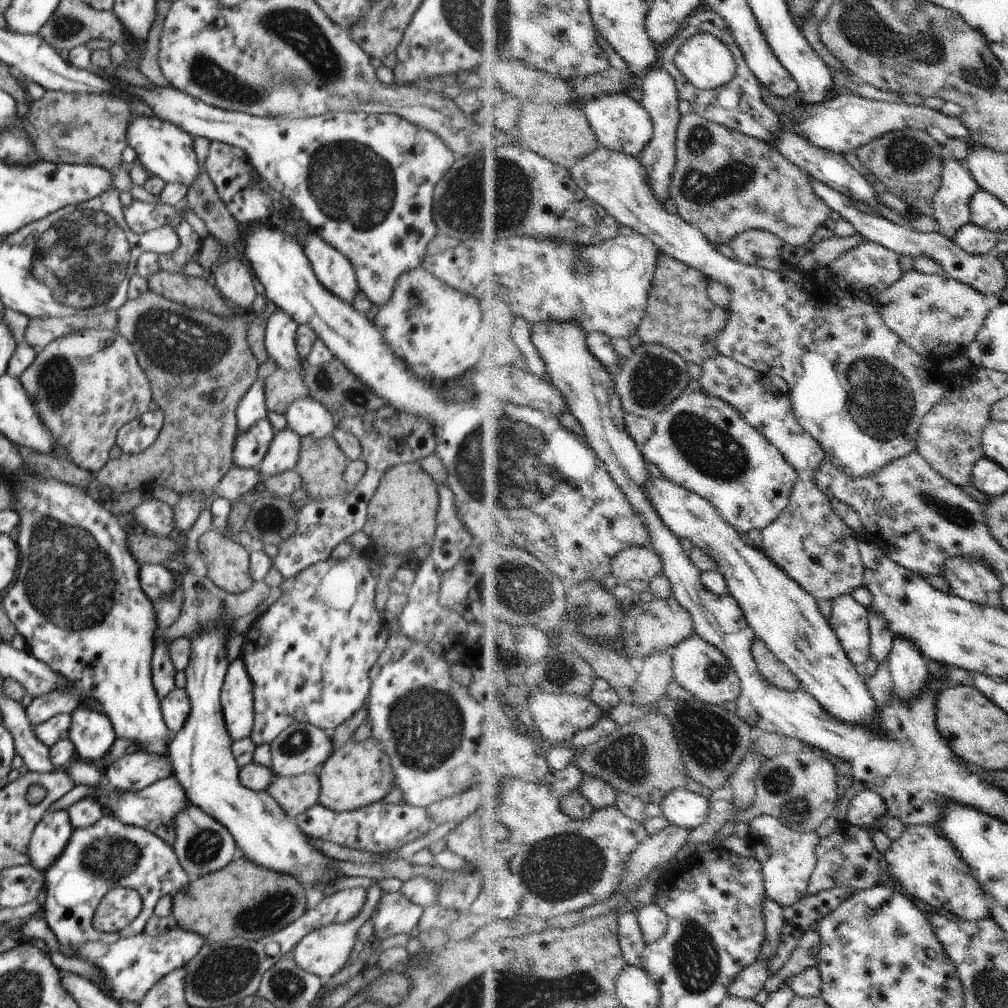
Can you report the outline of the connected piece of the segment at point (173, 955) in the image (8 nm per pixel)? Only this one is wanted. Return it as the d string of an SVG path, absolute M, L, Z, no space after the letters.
M176 926L168 932L153 934L149 931L136 936L119 938L112 944L104 942L87 942L76 948L76 957L97 966L104 977L104 983L98 984L100 992L116 1002L133 1002L140 1004L148 991L158 982L187 964L202 950L206 940L190 930Z

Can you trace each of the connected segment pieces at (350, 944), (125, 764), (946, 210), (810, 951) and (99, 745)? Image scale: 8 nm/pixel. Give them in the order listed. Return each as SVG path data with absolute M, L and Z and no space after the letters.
M377 883L372 884L366 889L366 902L356 918L352 918L346 924L329 924L328 926L313 930L310 934L301 938L290 953L294 958L294 962L302 970L306 970L306 972L310 972L310 974L314 974L319 979L325 981L340 972L351 956L360 926L368 918L371 918L371 914L375 911L382 894L380 886Z
M137 750L114 760L104 768L112 788L124 792L138 792L158 780L174 774L172 762L167 754L148 754Z
M944 152L944 174L943 185L940 186L940 190L935 194L934 207L935 213L933 214L934 220L938 222L938 232L950 240L954 240L956 232L971 223L970 216L970 202L972 202L972 196L980 190L978 183L974 180L974 177L970 174L970 171L956 158L952 158L950 153Z
M813 925L804 938L800 942L800 946L794 950L792 958L788 961L788 964L784 968L780 969L780 972L770 978L766 982L766 988L764 991L773 995L778 992L788 982L788 980L794 980L796 976L804 974L808 968L819 966L820 964L820 952L822 952L822 934L818 932L818 926Z
M82 707L73 710L69 739L76 749L76 759L90 764L99 762L116 738L112 723L102 710Z

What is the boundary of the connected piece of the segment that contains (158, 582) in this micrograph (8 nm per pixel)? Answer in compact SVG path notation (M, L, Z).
M145 564L140 567L140 586L142 590L148 595L148 598L152 602L164 598L166 594L174 592L177 589L177 582L179 581L179 575L174 575L170 569L161 564Z

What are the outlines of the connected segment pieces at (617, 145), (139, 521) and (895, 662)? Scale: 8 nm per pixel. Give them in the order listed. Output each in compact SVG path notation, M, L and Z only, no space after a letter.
M627 93L612 94L601 99L588 100L583 103L590 118L590 123L597 132L602 146L614 152L626 152L630 156L642 158L644 150L654 140L656 132L655 119L652 118L651 110L643 103L630 98Z
M152 497L131 510L137 527L144 528L145 532L158 536L174 535L176 522L173 509L165 502Z
M895 638L890 656L894 674L895 695L904 702L920 698L928 686L928 660L910 638Z

